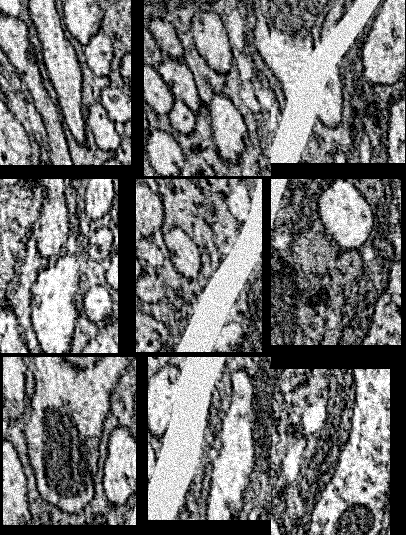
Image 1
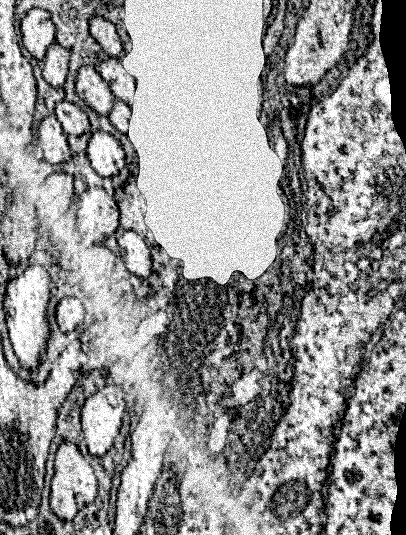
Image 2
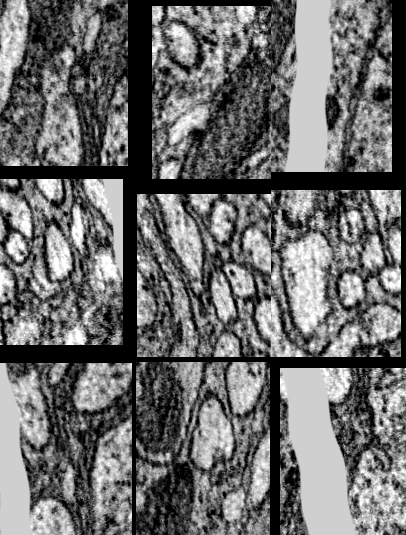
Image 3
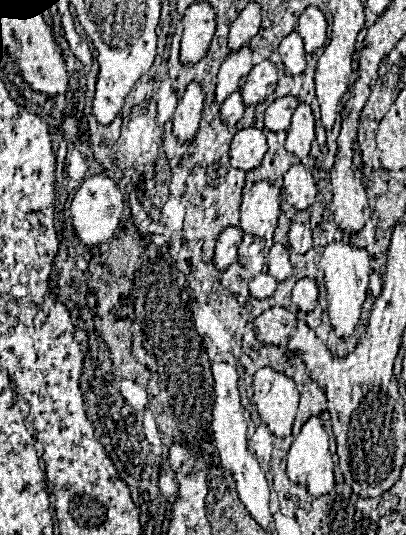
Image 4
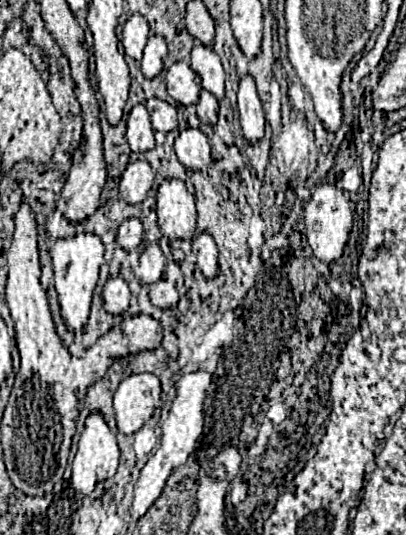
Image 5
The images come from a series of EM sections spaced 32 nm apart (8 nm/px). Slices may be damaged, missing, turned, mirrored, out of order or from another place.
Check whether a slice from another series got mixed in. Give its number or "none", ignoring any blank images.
none

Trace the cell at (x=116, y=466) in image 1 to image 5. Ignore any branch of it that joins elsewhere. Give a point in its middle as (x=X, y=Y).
(x=96, y=450)

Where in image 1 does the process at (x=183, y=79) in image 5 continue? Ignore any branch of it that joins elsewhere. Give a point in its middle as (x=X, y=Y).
(x=149, y=85)

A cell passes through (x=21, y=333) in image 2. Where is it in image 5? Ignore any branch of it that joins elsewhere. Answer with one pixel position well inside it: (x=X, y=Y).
(x=77, y=261)

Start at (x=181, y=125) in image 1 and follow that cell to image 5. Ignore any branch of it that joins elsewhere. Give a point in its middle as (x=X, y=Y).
(x=207, y=106)

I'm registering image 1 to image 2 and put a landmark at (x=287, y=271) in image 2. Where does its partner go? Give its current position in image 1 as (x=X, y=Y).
(x=363, y=275)

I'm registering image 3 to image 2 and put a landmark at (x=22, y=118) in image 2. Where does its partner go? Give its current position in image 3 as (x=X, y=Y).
(x=194, y=272)

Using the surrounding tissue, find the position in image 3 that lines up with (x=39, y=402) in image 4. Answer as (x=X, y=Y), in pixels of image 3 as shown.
(x=367, y=10)

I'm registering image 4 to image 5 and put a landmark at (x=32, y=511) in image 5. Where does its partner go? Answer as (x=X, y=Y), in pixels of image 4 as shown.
(x=371, y=508)

